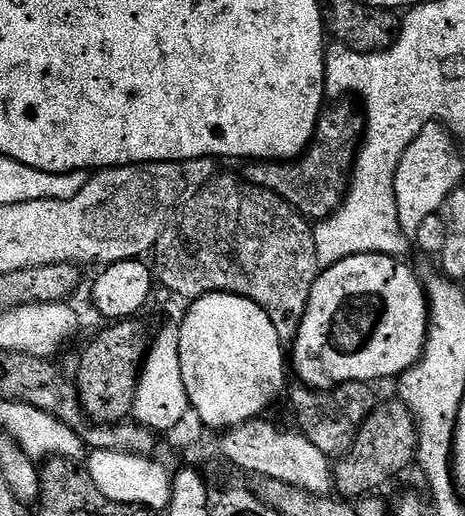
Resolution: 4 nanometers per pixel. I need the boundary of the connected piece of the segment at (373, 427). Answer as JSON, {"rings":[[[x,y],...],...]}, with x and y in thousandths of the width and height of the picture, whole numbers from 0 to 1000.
{"rings":[[[843,771],[828,783],[826,777],[811,781],[796,810],[787,810],[787,818],[772,824],[757,870],[742,884],[729,886],[716,905],[720,955],[735,965],[781,965],[806,955],[806,946],[822,944],[832,930],[843,930],[858,915],[873,913],[884,899],[888,905],[897,866],[899,831],[877,789],[858,771]]]}

